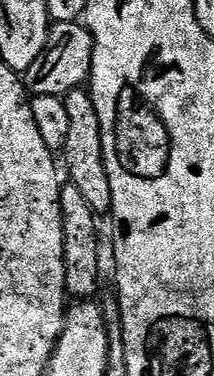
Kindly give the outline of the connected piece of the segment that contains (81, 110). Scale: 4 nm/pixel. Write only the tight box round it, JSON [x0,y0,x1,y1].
[62,87,112,214]

